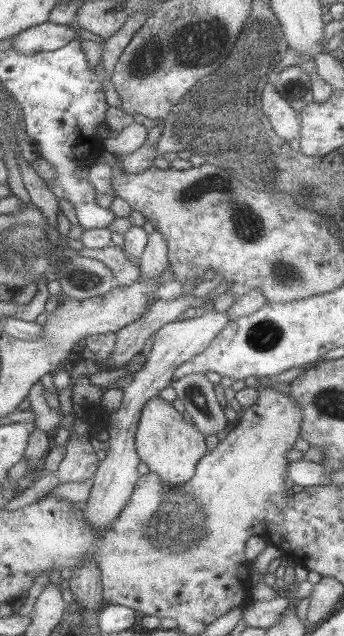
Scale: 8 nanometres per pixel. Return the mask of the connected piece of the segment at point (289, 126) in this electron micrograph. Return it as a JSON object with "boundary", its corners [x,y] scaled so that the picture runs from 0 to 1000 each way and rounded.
{"boundary":[[[779,129],[759,151],[765,178],[782,186],[799,209],[831,220],[866,222],[875,214],[875,193],[866,190],[866,176],[799,140],[797,131]]]}

